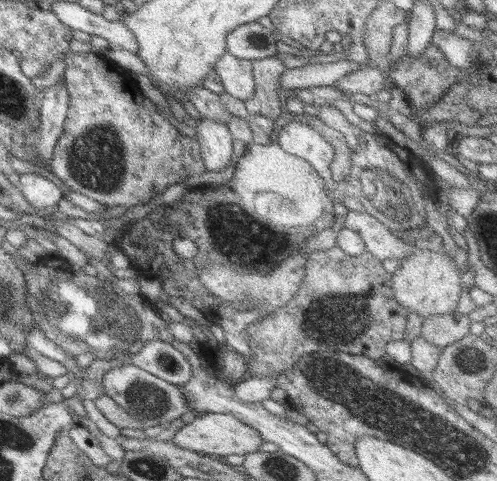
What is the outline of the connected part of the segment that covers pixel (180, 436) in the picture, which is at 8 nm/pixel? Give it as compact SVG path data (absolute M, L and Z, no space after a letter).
M205 413L195 416L191 422L185 423L183 427L179 428L173 435L171 442L179 448L200 455L227 456L229 454L246 455L253 453L258 450L264 440L254 428L237 420L234 416L223 413Z

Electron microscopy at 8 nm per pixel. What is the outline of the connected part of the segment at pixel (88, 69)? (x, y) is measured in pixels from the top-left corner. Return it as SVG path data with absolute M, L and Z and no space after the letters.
M68 51L62 56L65 63L64 73L62 78L64 79L64 84L67 89L68 94L68 107L66 112L66 117L64 120L64 125L62 128L62 133L57 137L55 146L52 150L52 155L46 163L46 169L56 176L68 190L73 193L79 193L83 196L91 199L99 204L104 205L108 209L113 209L114 211L119 211L125 207L133 207L134 205L145 205L154 196L159 196L163 193L164 189L167 187L181 183L183 179L189 178L189 176L195 176L196 174L201 174L206 170L203 161L200 157L200 150L198 147L198 142L193 138L186 137L184 134L180 133L167 121L166 118L159 115L156 106L149 101L145 95L137 89L137 85L131 75L129 75L125 70L110 64L105 58L92 51L74 53Z

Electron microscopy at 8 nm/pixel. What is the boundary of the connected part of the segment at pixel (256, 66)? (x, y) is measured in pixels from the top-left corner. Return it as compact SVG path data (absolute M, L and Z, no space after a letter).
M265 57L251 61L254 93L244 101L248 115L259 114L273 120L279 116L279 95L283 90L278 86L278 78L285 67L277 57Z

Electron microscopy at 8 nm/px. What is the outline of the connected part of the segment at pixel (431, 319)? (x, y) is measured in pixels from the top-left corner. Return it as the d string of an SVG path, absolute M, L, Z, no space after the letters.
M456 311L451 314L427 316L421 323L421 339L441 351L445 346L463 339L469 332L472 317Z

